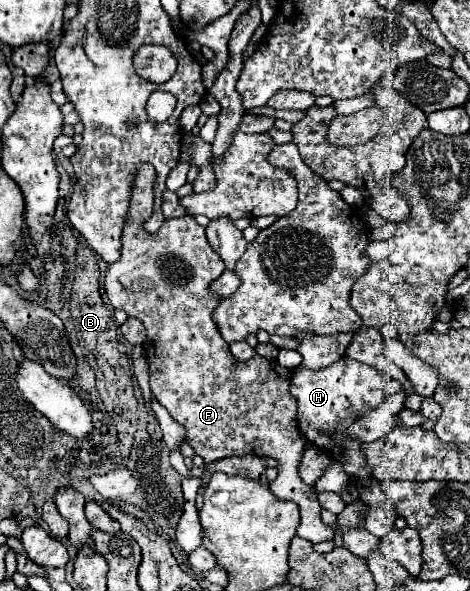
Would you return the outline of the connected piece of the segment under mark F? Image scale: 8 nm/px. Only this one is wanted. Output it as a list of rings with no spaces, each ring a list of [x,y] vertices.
[[[140,165],[130,219],[122,235],[122,255],[108,267],[104,277],[112,307],[140,319],[146,327],[144,351],[150,367],[150,389],[172,419],[186,429],[188,443],[206,463],[248,453],[274,457],[279,473],[269,488],[278,499],[298,505],[302,515],[298,537],[310,543],[334,539],[334,529],[320,519],[316,489],[304,485],[298,475],[306,439],[298,429],[296,399],[288,389],[292,371],[260,355],[246,363],[232,357],[212,319],[222,299],[210,291],[210,283],[222,275],[224,261],[208,245],[204,227],[190,215],[164,221],[156,233],[146,233],[140,225],[152,215],[154,175],[152,165]]]

